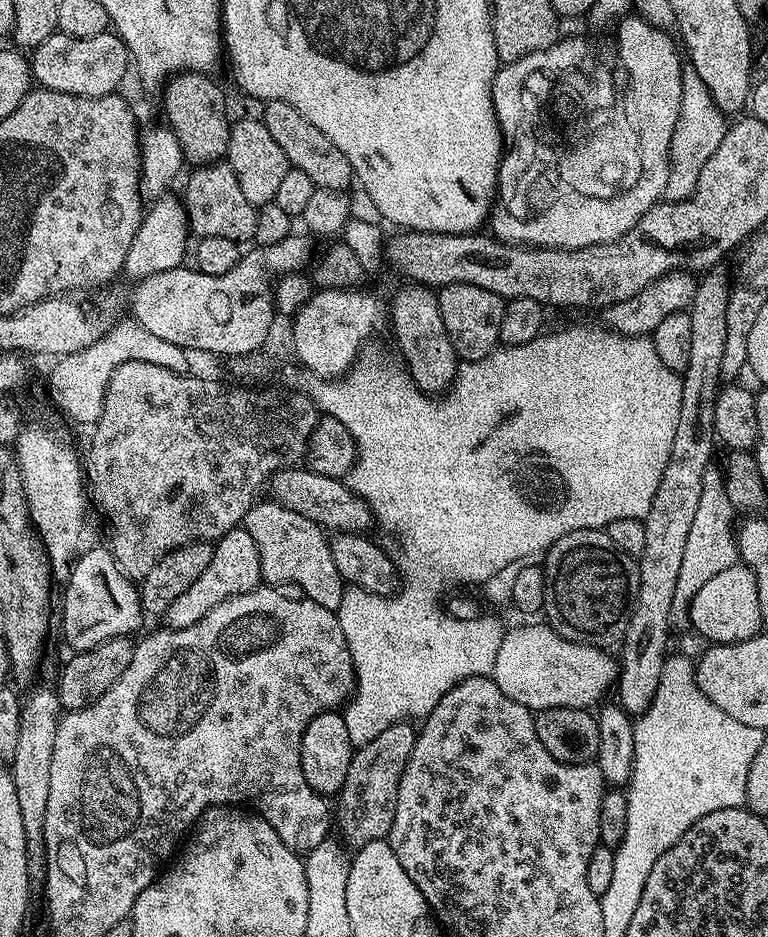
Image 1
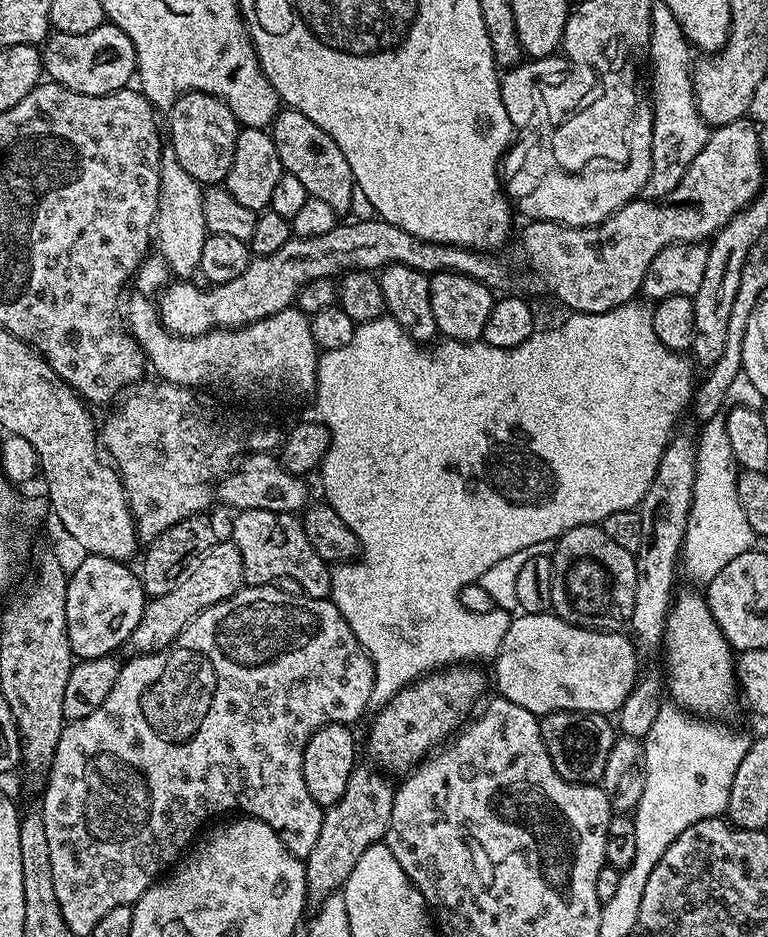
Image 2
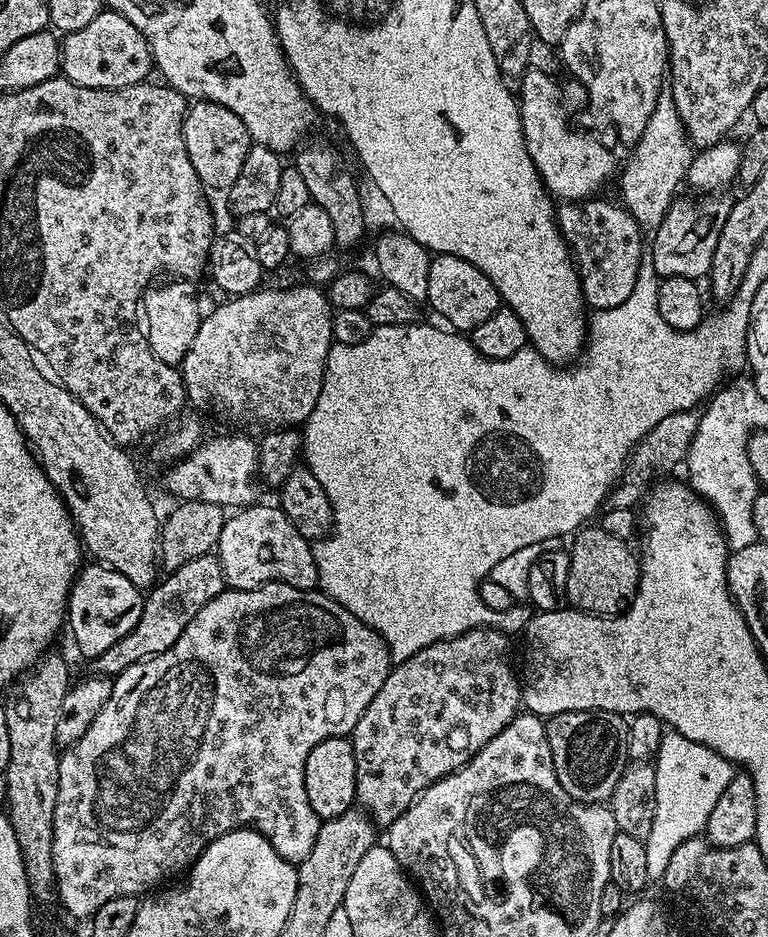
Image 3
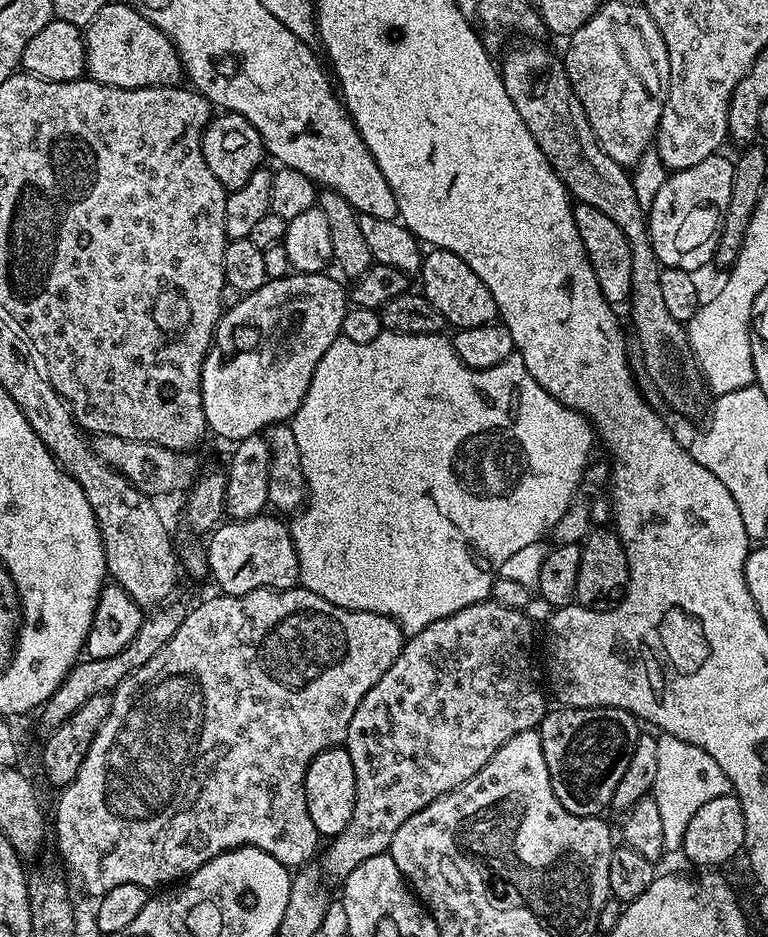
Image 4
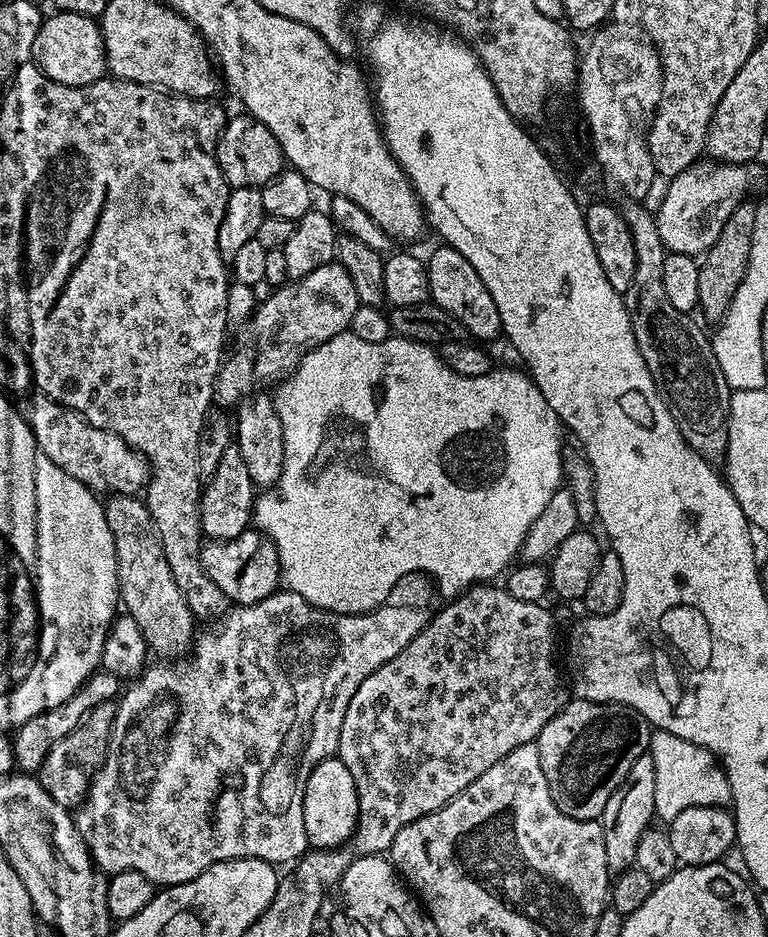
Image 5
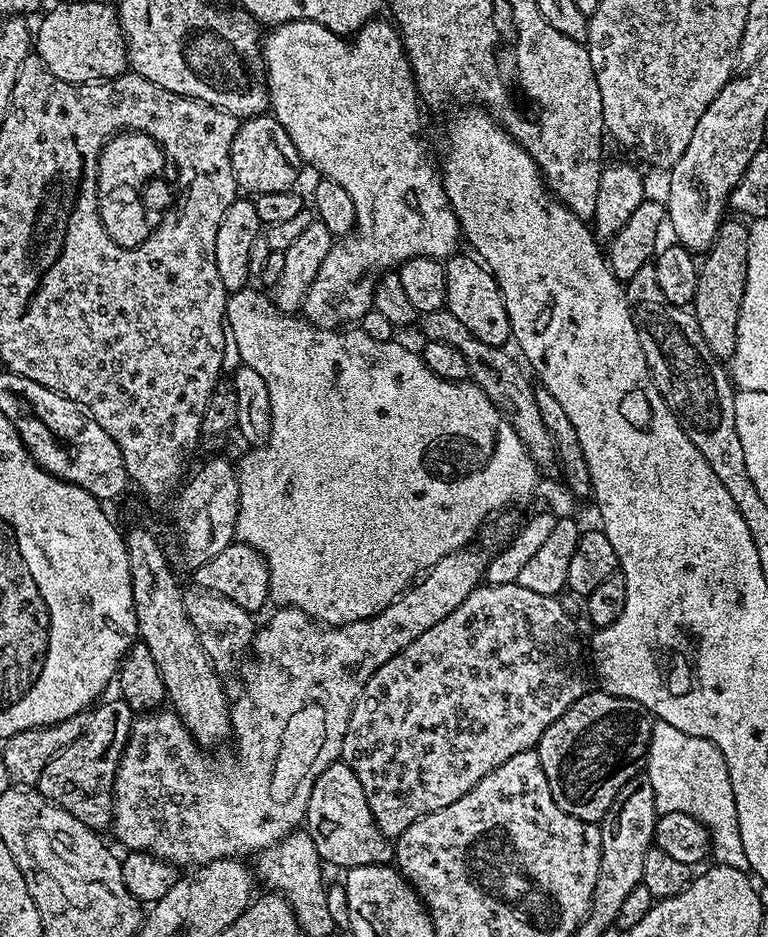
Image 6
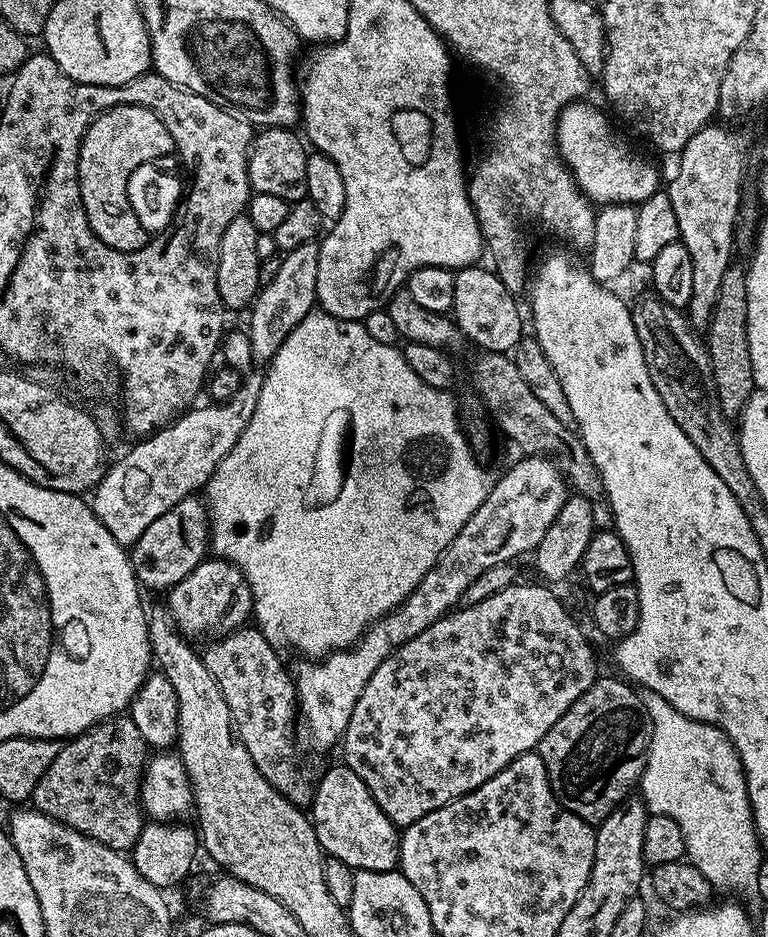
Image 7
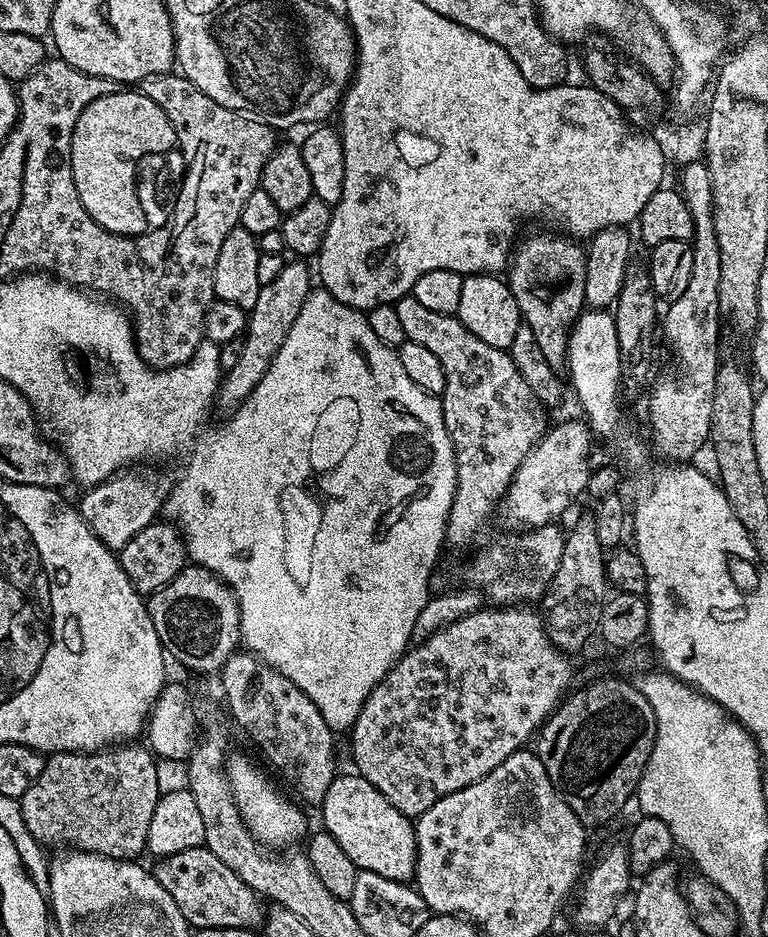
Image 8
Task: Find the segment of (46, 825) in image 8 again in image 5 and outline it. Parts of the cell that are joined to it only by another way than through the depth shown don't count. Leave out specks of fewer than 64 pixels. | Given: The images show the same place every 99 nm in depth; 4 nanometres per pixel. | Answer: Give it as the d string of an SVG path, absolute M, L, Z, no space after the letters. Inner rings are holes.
M107 700L102 702L102 706L94 706L94 710L90 710L82 726L66 734L66 738L62 738L62 742L56 743L54 750L46 754L46 762L42 762L38 779L50 794L50 798L54 798L54 802L58 802L63 808L72 810L83 804L96 769L102 766L102 762L108 756L108 743L115 717L116 704L113 701Z

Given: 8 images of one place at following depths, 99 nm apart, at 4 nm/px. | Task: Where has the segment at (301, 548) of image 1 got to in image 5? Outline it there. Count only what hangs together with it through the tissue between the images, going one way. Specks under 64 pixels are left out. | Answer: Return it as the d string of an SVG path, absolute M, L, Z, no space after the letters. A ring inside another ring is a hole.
M259 530L243 532L238 538L205 543L200 549L200 557L206 574L214 578L218 590L222 590L233 605L256 604L281 587L278 550L271 538Z

